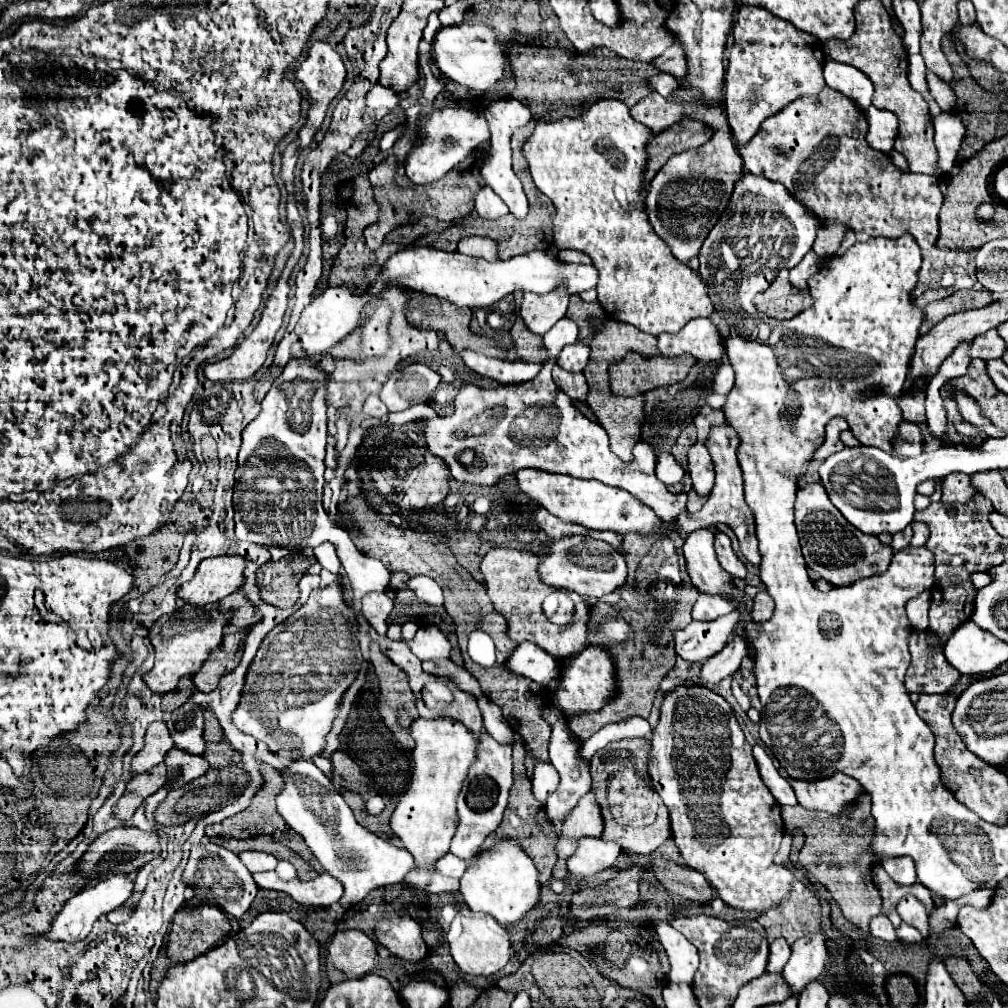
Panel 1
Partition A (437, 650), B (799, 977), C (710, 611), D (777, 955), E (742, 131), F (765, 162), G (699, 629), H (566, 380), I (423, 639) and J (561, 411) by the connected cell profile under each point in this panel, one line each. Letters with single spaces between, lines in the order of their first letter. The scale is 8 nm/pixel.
A I
B
C
D
E
F
G
H
J

